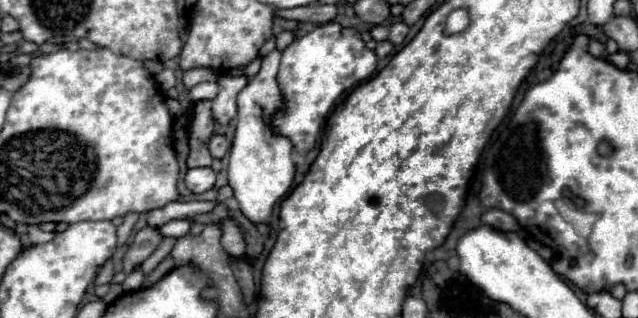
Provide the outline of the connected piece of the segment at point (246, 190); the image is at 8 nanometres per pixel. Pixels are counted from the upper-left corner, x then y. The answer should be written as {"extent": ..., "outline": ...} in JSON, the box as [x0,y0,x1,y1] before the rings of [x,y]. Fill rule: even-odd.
{"extent":[228,50,296,224],"outline":[[[272,50],[268,56],[264,56],[260,72],[236,98],[238,116],[228,160],[228,186],[232,188],[242,214],[252,224],[270,222],[274,204],[290,190],[296,172],[296,164],[292,160],[292,142],[284,136],[274,136],[270,130],[272,114],[282,106],[282,94],[276,84],[280,56],[280,50]]]}

